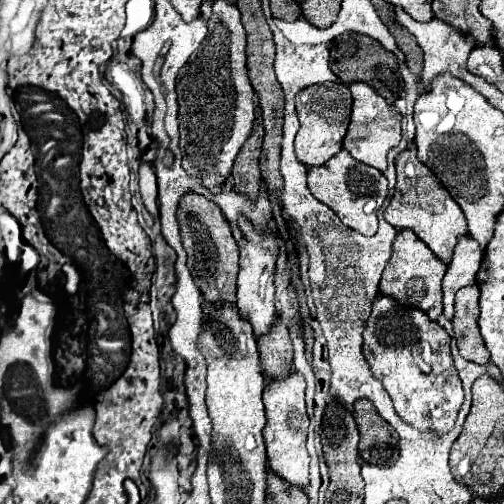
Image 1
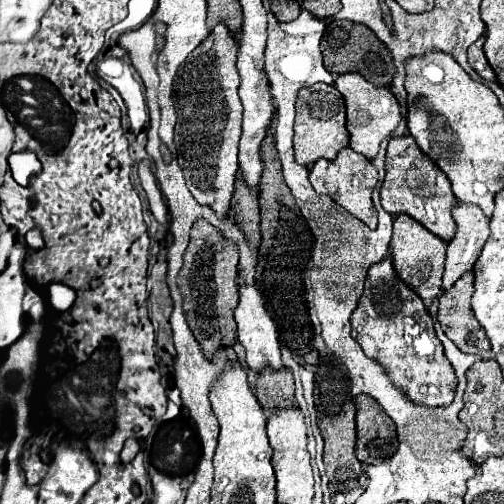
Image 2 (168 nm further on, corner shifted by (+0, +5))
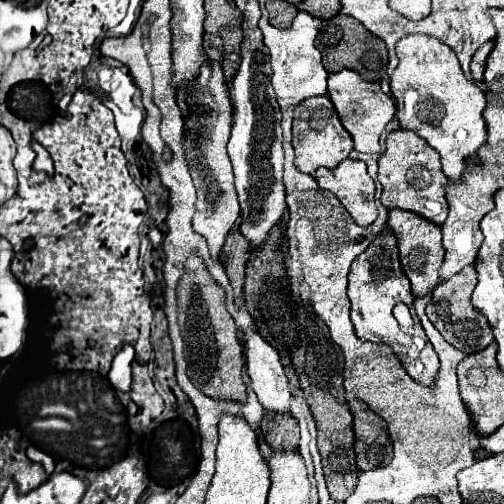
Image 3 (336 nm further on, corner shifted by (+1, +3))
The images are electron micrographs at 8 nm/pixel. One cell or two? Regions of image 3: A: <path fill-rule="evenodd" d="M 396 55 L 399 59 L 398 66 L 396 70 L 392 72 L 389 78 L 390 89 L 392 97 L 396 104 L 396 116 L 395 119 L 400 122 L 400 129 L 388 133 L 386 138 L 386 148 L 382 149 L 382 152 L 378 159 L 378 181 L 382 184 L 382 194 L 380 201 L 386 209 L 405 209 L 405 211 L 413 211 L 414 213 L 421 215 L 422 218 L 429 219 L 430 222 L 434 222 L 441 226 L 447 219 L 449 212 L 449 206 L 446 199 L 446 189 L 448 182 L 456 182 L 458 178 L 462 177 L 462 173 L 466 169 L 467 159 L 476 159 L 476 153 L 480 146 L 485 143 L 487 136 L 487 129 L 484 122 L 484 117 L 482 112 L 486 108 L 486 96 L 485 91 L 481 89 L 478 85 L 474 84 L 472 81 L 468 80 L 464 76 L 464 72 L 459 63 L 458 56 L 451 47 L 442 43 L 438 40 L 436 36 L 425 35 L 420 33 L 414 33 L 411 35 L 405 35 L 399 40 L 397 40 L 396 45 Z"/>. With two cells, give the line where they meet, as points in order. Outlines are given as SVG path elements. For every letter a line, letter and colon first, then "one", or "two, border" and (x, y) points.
A: two, border (401, 128), (413, 130), (437, 152), (440, 158), (441, 171), (449, 181)

